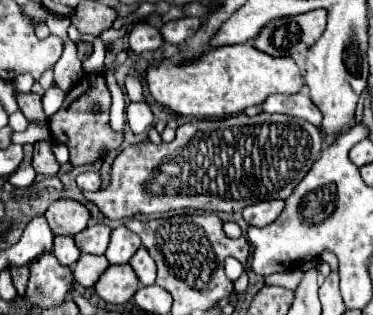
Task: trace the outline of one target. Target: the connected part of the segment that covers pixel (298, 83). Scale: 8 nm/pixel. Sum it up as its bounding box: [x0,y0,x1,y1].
[146,43,304,119]

